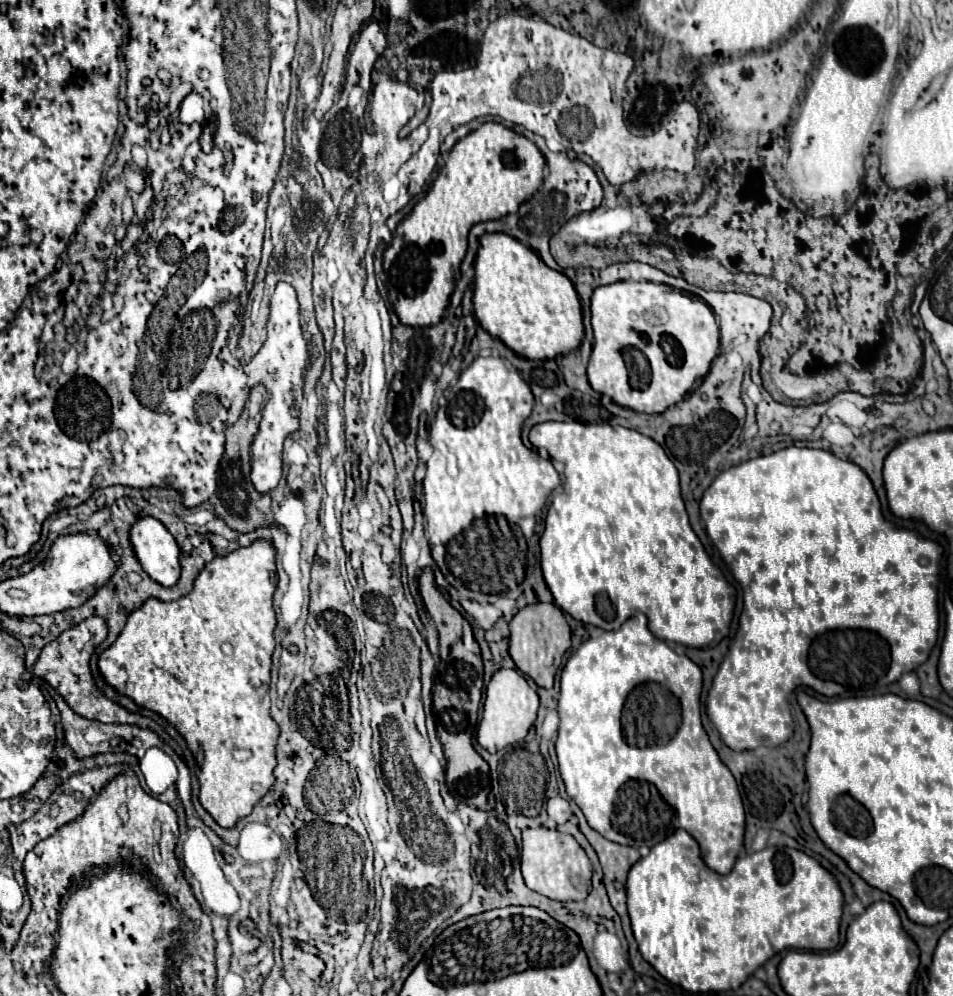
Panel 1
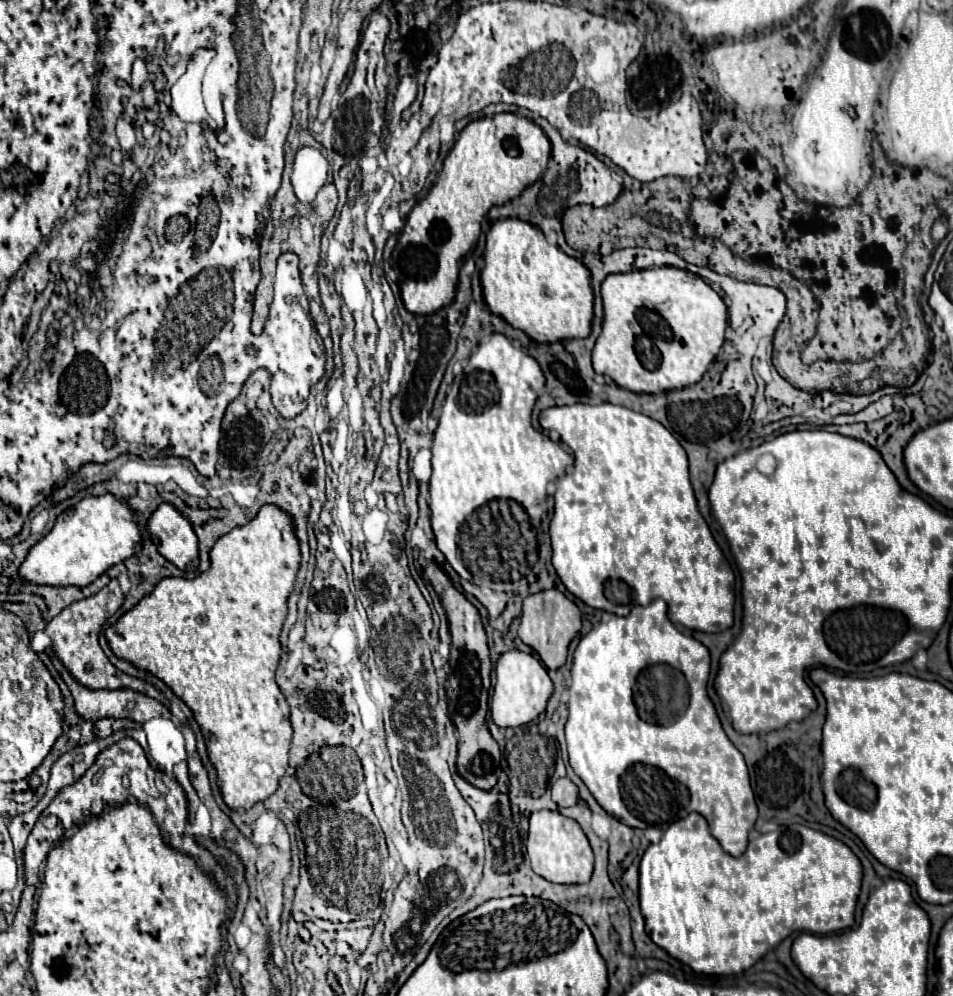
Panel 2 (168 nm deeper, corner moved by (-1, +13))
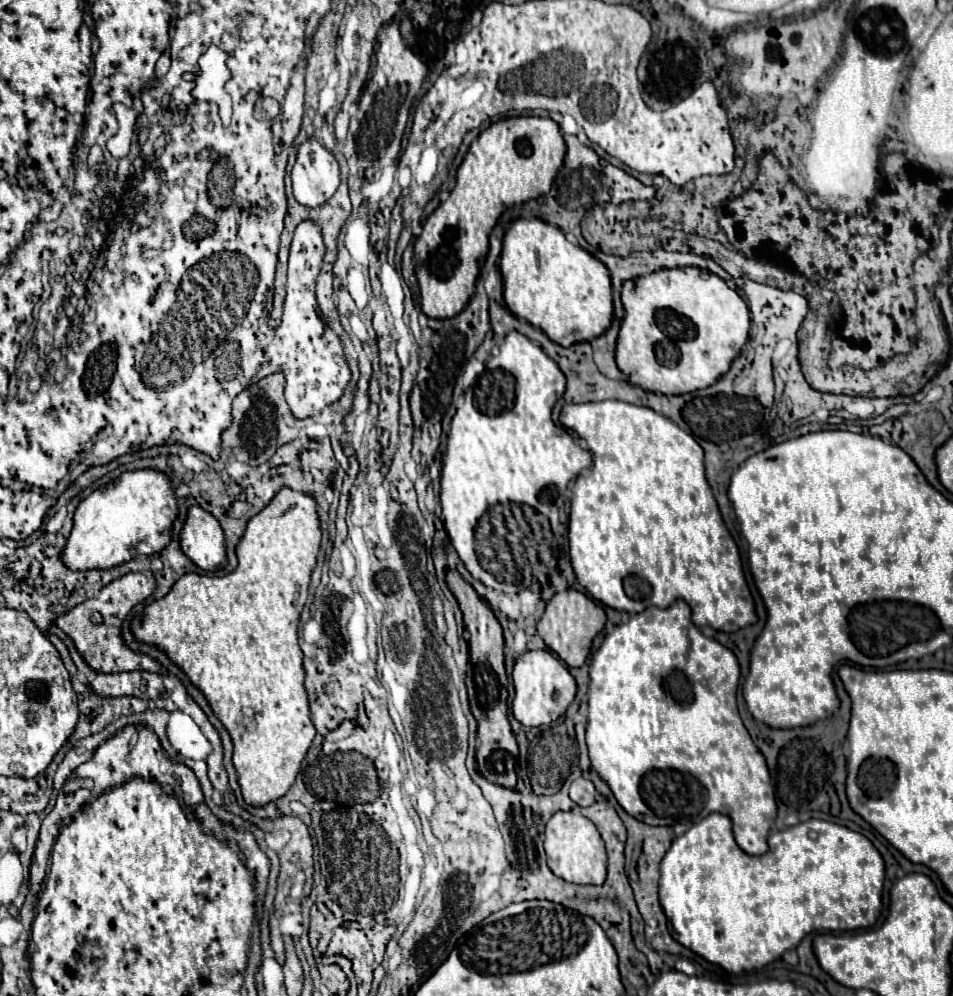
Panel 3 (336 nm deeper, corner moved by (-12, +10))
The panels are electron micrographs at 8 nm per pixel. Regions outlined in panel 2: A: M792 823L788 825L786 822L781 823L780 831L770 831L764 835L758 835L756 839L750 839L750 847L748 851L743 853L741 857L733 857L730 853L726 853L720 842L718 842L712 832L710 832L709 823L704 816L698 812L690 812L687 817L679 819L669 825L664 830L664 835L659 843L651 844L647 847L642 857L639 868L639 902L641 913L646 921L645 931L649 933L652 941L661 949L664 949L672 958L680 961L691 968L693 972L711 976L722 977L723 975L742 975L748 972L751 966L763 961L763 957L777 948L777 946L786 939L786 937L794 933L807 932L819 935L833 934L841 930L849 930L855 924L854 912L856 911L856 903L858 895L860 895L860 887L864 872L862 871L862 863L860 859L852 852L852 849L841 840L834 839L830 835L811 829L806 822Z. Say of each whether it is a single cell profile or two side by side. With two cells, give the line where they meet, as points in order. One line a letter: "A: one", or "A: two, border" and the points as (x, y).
A: one

